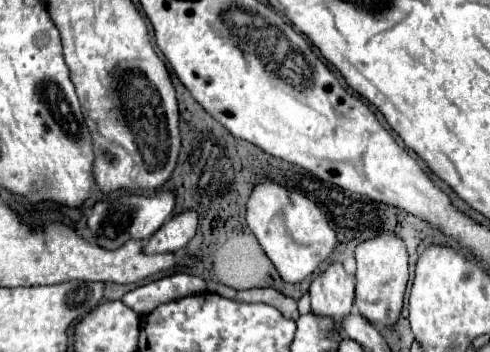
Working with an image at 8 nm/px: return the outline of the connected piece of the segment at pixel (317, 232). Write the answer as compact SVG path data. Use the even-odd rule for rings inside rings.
M262 182L252 188L246 204L246 224L280 272L282 280L290 284L304 282L336 246L336 234L328 226L320 208L302 192L274 182Z

